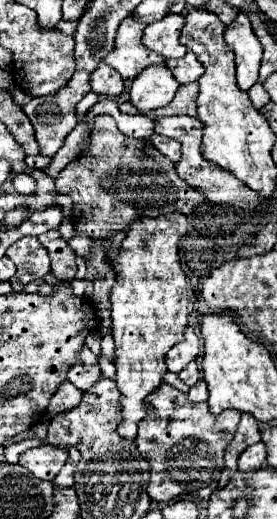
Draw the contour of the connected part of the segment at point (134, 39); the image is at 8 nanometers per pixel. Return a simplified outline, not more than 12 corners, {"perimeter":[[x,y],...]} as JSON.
{"perimeter":[[122,20],[104,58],[124,80],[164,62],[142,44],[144,24]]}

